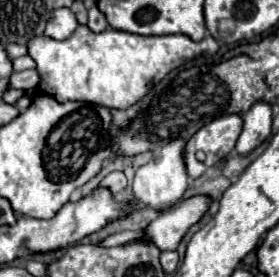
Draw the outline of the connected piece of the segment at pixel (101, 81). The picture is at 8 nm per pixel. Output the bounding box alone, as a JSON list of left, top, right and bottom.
[28,25,218,109]

